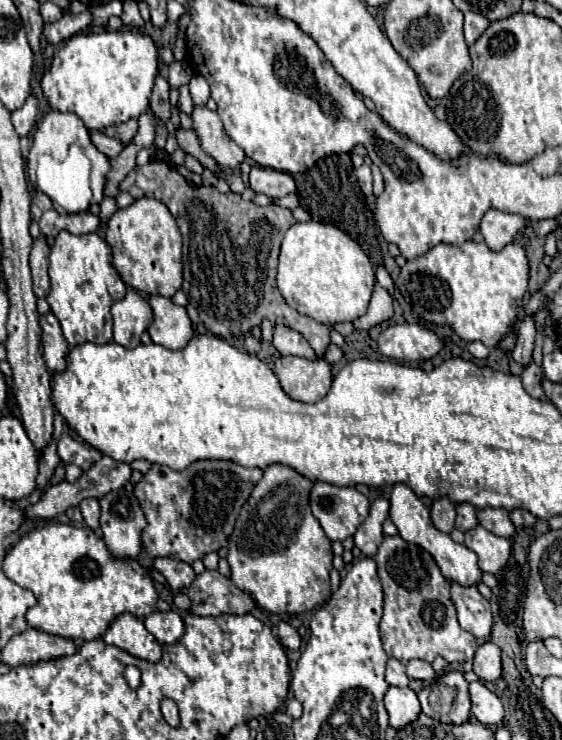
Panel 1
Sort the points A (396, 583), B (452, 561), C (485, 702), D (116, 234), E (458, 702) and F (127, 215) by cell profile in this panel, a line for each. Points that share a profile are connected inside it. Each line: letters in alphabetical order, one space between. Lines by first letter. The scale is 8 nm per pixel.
A
B
C
D F
E

